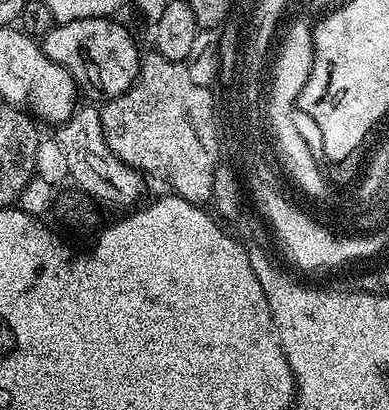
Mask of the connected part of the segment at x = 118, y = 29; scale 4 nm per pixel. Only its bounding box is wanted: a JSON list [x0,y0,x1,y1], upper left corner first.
[41,16,140,97]

